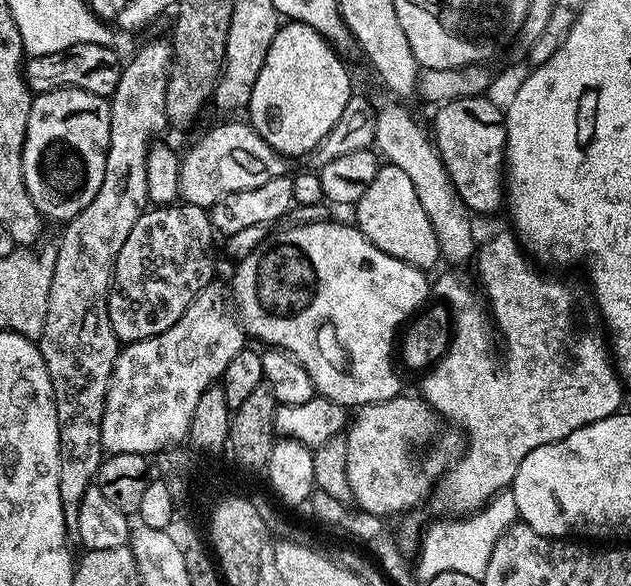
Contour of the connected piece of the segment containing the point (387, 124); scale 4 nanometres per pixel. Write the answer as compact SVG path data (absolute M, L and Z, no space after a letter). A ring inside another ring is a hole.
M380 105L376 109L374 149L390 165L401 168L401 172L409 176L413 189L417 191L417 200L421 200L421 208L425 208L425 216L429 216L429 224L433 224L433 232L437 236L442 261L452 262L455 266L469 261L470 258L472 261L477 254L475 230L471 227L473 215L459 199L459 193L453 188L445 164L435 148L434 141L429 137L428 131L426 134L419 127L414 116L403 107L406 105L395 105L399 106L382 107Z

